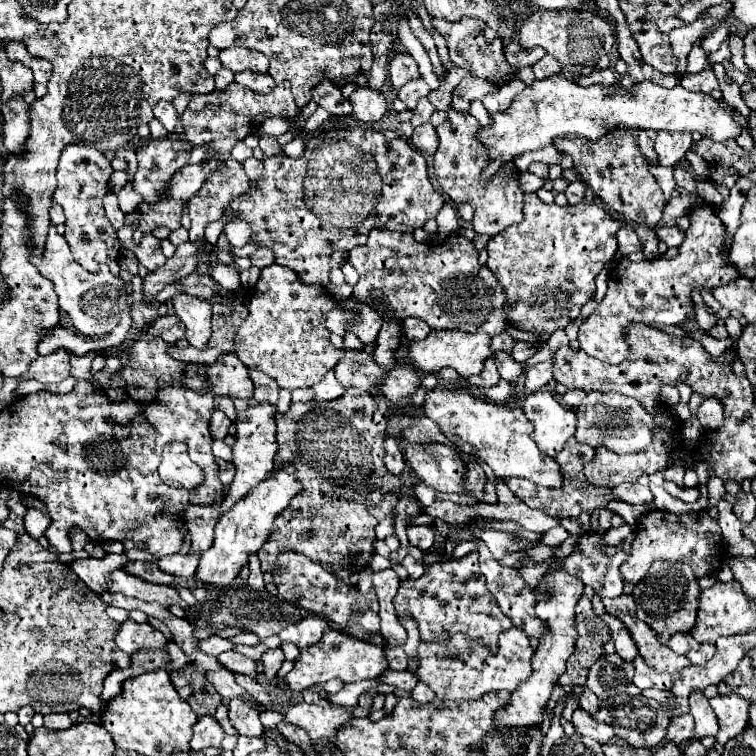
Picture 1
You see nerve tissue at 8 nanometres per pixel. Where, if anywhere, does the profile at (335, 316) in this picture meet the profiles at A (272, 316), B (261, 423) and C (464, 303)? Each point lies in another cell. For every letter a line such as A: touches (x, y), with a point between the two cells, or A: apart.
A: touches (326, 318)
B: apart
C: touches (370, 303)

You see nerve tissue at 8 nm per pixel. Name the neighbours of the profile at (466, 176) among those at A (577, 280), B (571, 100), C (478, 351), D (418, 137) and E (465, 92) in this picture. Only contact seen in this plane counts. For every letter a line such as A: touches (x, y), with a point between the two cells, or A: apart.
A: touches (514, 223)
B: touches (490, 156)
C: apart
D: touches (437, 137)
E: touches (459, 110)

